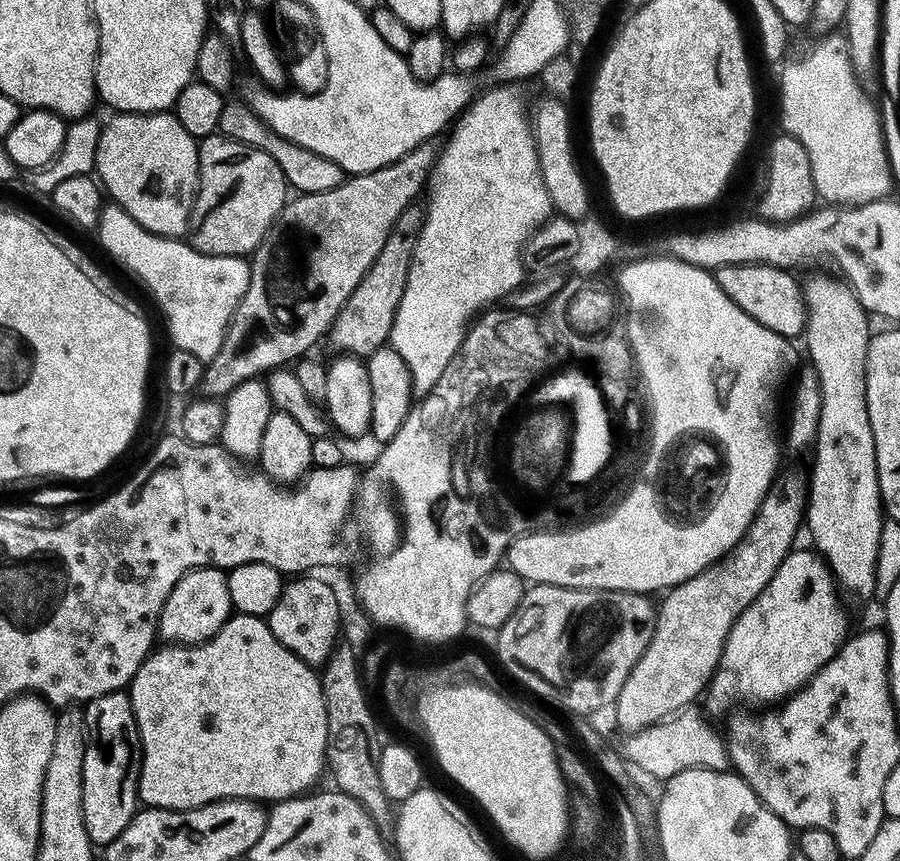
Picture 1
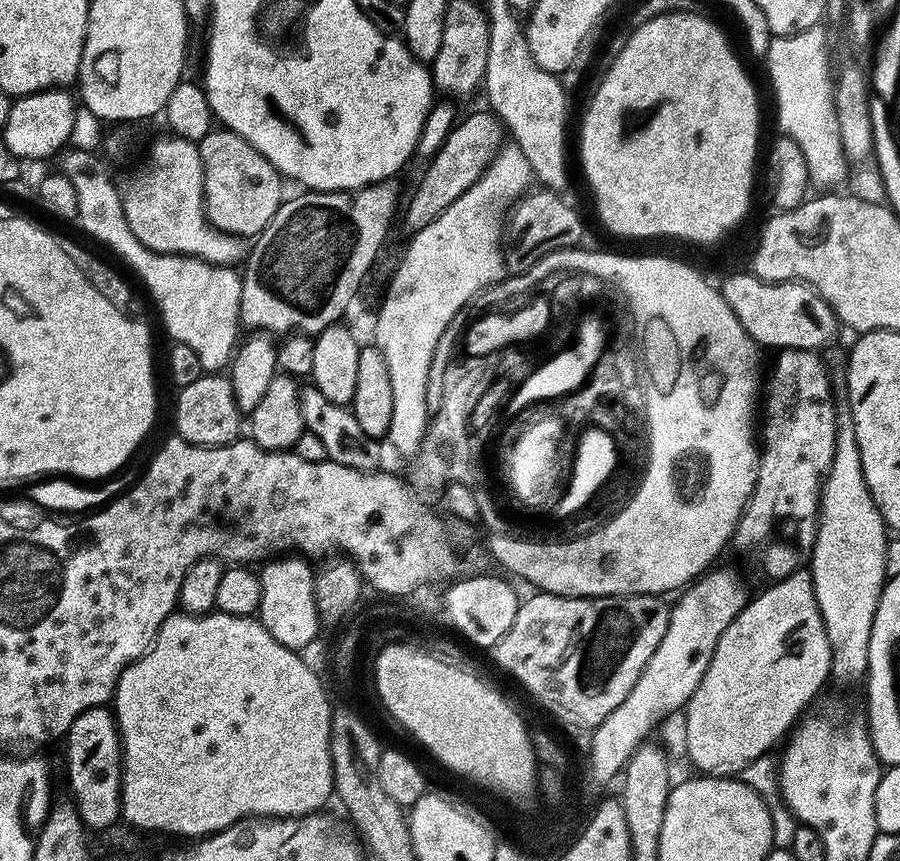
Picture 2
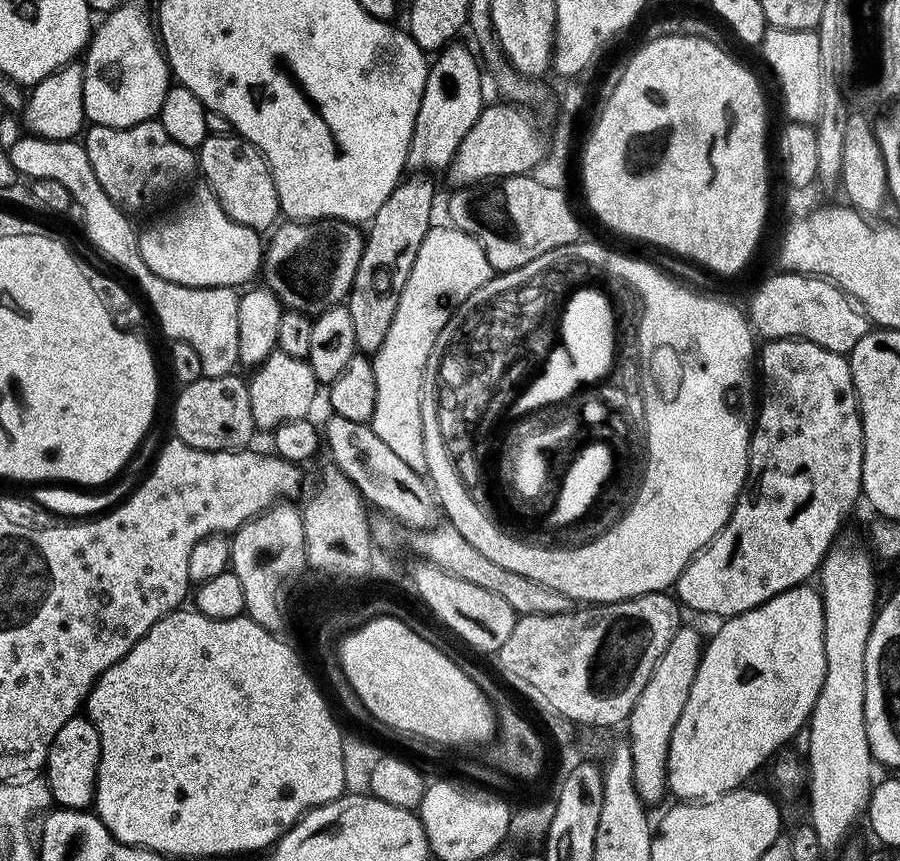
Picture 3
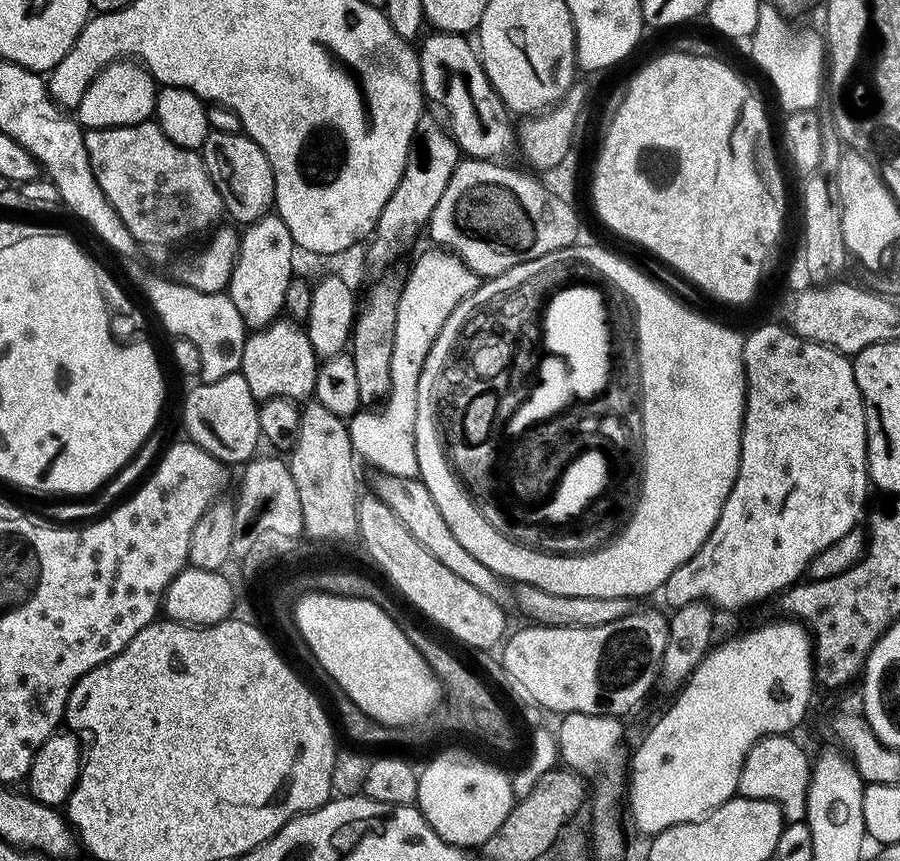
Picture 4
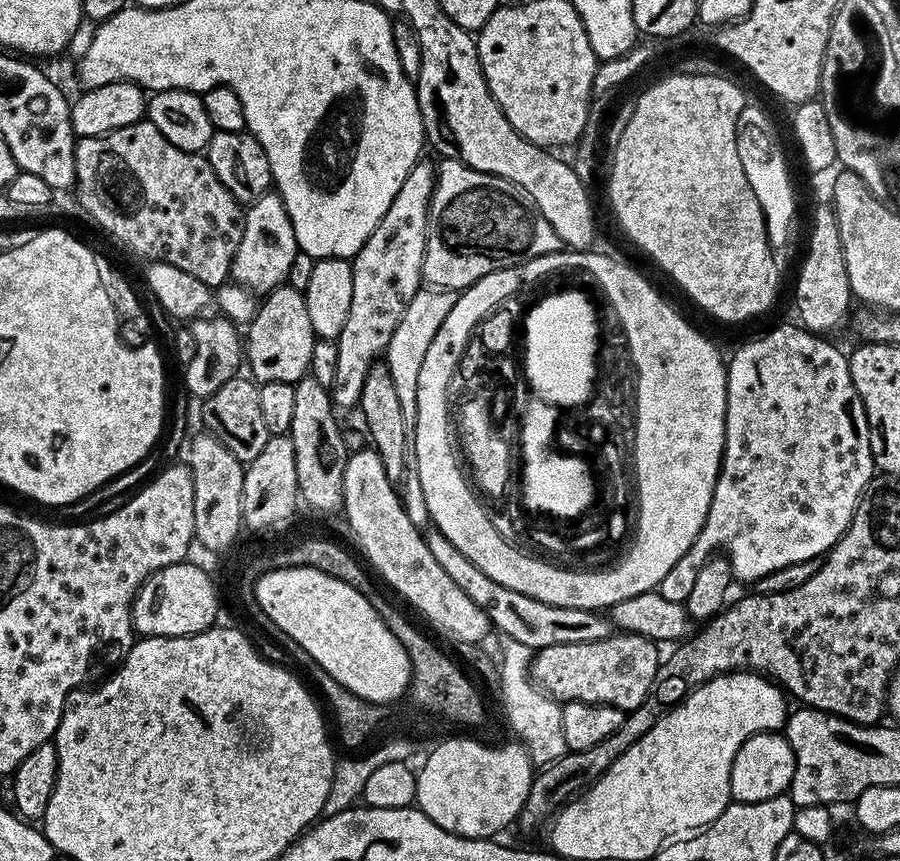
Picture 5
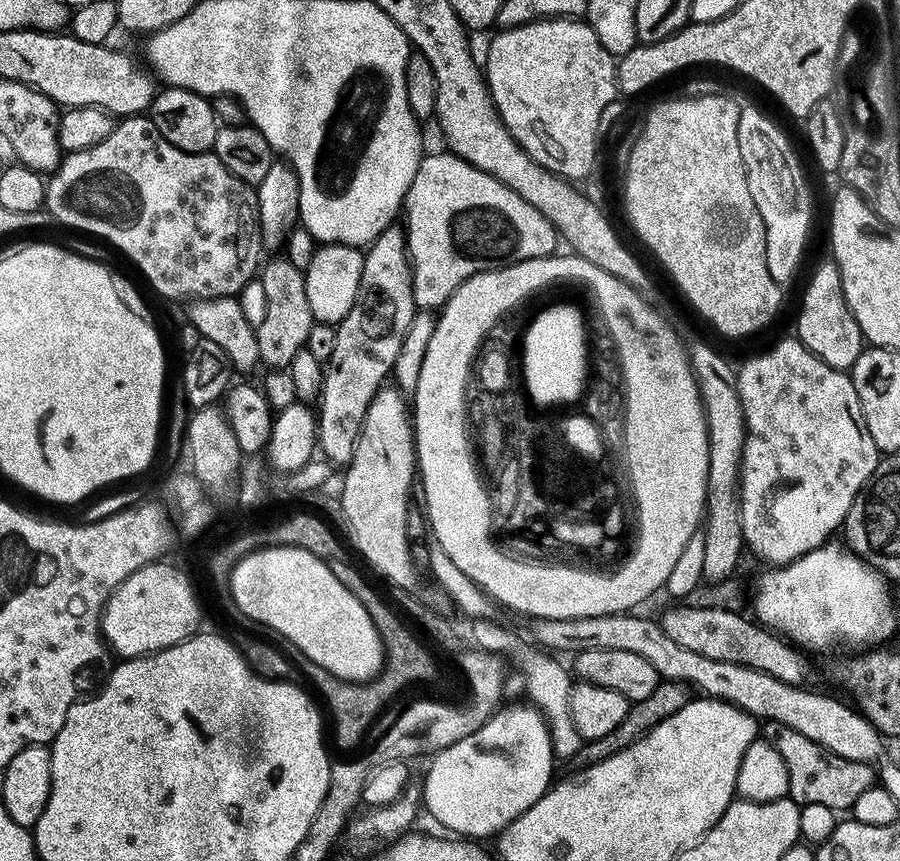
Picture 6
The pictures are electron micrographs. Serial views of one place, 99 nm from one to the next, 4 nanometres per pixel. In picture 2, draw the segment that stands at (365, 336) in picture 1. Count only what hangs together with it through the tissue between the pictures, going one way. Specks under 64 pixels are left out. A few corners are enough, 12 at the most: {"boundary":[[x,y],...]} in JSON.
{"boundary":[[474,112],[429,159],[404,226],[424,229],[499,151],[495,113]]}

